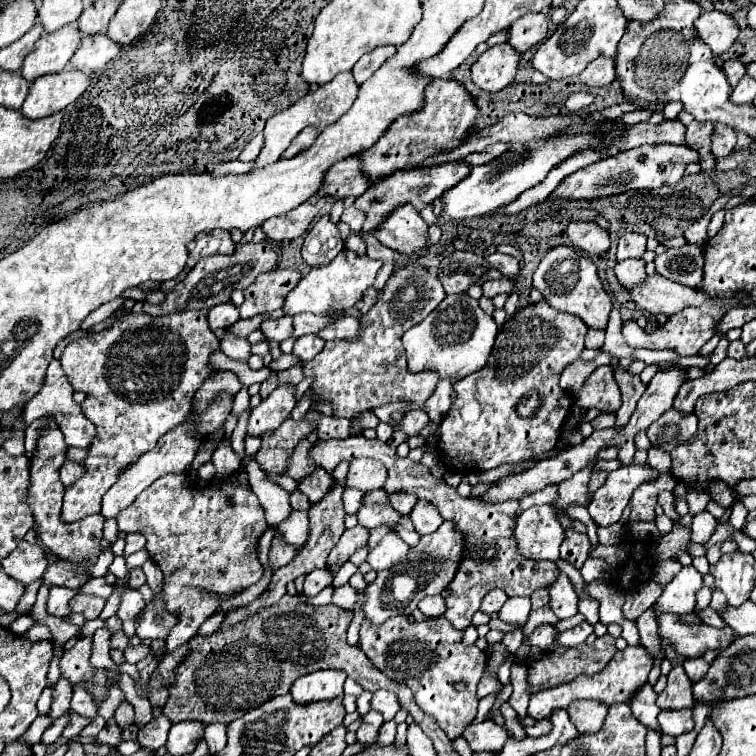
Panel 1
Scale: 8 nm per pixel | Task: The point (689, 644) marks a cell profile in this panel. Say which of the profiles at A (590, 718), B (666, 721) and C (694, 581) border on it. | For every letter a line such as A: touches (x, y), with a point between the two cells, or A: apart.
A: apart
B: apart
C: touches (668, 612)

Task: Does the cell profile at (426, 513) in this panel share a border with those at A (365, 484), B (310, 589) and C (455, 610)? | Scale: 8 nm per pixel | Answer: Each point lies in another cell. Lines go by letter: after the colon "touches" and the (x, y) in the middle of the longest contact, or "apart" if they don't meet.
A: apart
B: apart
C: touches (433, 505)

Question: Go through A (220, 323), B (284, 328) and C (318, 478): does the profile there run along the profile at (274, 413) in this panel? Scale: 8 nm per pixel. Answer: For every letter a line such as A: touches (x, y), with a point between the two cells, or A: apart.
A: apart
B: apart
C: apart

